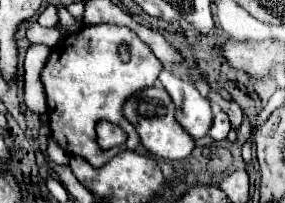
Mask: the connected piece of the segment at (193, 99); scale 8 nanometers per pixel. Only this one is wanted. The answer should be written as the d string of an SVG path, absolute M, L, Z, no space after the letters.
M166 69L160 71L158 81L176 107L176 121L180 123L180 127L190 133L192 139L204 137L212 125L210 101L202 97L190 81L184 81Z

